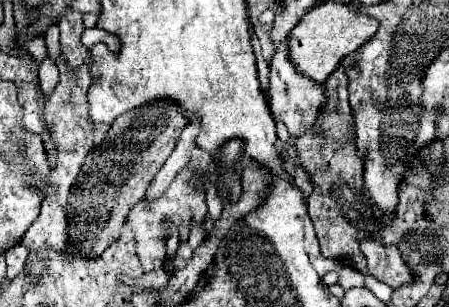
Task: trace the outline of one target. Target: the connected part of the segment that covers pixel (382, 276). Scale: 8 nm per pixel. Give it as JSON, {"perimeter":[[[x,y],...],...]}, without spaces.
{"perimeter":[[[363,239],[361,253],[367,259],[369,275],[373,275],[377,281],[383,281],[393,289],[413,283],[415,273],[405,263],[397,245],[383,245],[375,239]]]}

